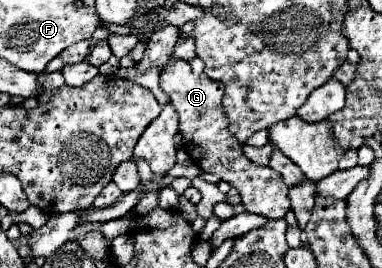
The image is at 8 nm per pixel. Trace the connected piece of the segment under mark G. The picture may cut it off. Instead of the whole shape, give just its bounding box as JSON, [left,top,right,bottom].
[161,60,289,218]

